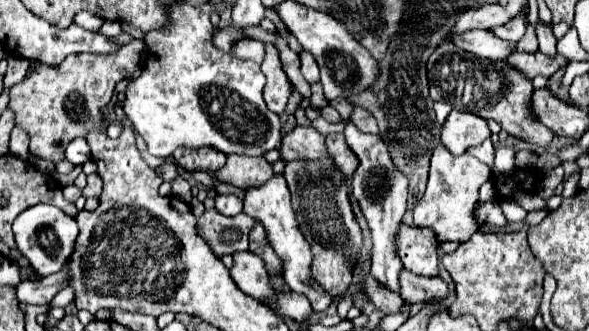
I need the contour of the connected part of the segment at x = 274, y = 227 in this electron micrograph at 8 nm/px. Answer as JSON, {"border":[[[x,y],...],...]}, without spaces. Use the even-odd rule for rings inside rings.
{"border":[[[275,175],[273,179],[269,179],[263,187],[255,187],[245,191],[245,215],[253,217],[255,221],[259,221],[267,233],[267,241],[271,243],[273,251],[279,255],[279,259],[283,261],[283,279],[287,283],[287,287],[291,291],[303,293],[309,301],[311,307],[315,311],[325,311],[333,299],[331,295],[327,295],[327,291],[323,291],[323,287],[313,279],[311,275],[311,245],[307,243],[307,239],[303,237],[299,223],[295,219],[295,211],[291,207],[291,197],[289,197],[289,189],[287,183],[283,179],[283,175]]]}

